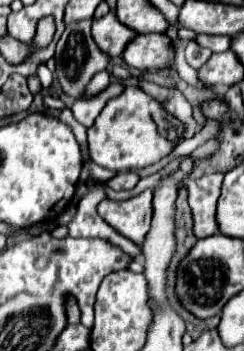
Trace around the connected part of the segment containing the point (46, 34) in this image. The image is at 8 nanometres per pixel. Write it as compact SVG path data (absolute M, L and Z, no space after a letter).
M46 17L38 23L38 31L36 31L36 39L34 39L34 45L38 47L44 47L52 41L52 35L54 35L54 19L52 17Z

